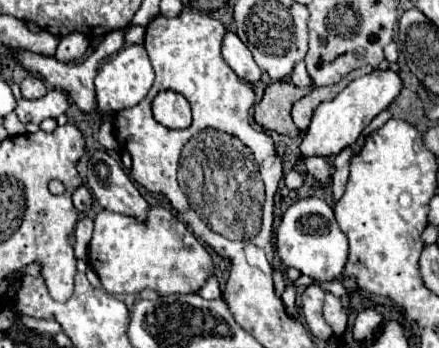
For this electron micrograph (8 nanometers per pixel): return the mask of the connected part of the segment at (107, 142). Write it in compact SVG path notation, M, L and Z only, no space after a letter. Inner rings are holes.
M126 45L126 49L120 49L118 53L114 53L112 57L106 59L106 63L102 65L102 69L96 75L96 97L98 97L100 111L104 113L100 135L98 135L98 141L102 143L102 147L106 147L106 149L120 147L120 143L114 137L114 129L108 119L108 113L118 113L122 109L138 105L150 91L152 83L154 83L154 71L152 71L144 45Z

